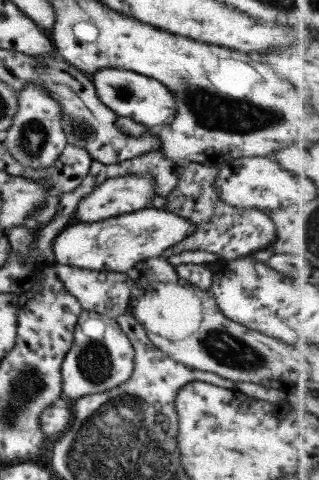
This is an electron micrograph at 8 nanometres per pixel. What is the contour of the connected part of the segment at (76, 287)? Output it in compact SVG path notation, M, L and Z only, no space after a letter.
M54 261L49 264L49 267L56 272L57 278L64 284L65 290L79 301L82 310L93 311L113 319L127 312L131 287L127 284L125 273L85 270Z

